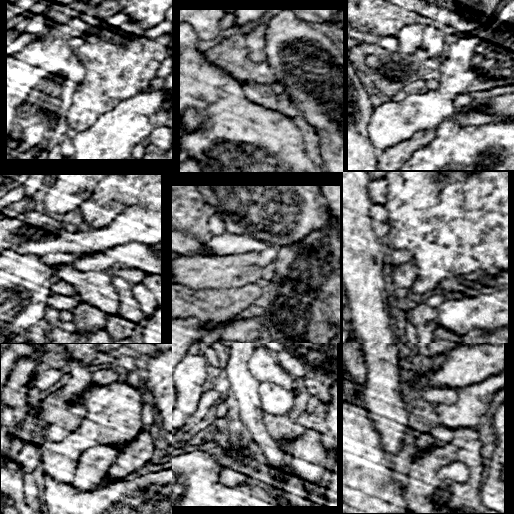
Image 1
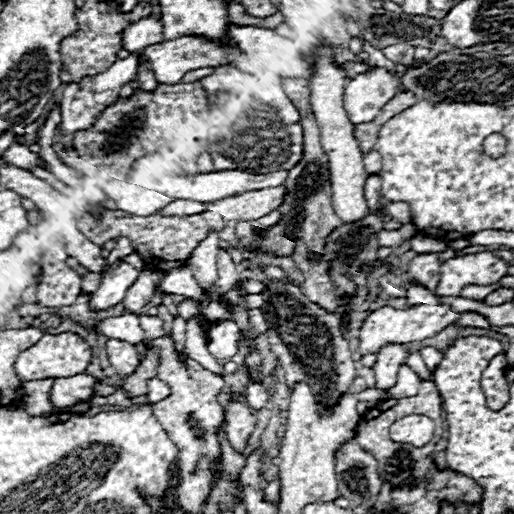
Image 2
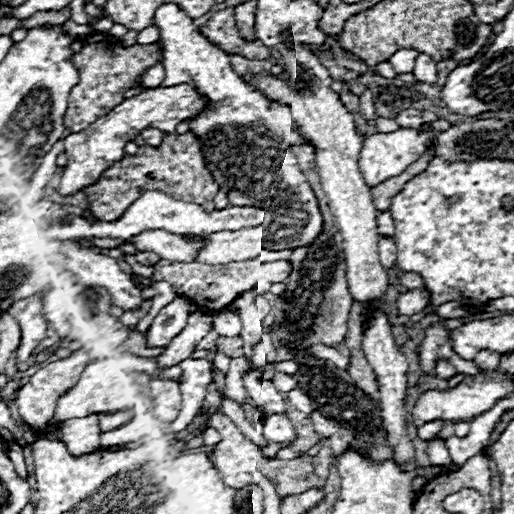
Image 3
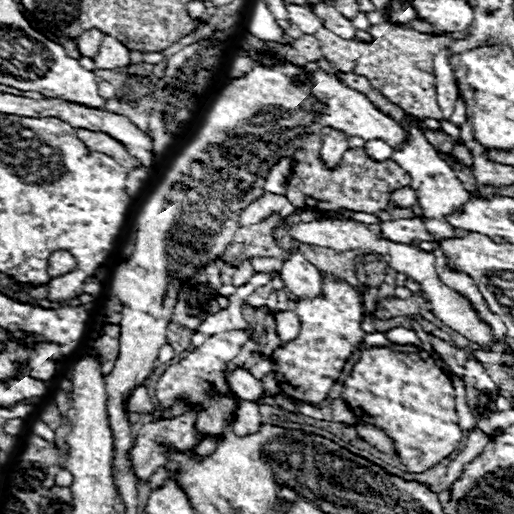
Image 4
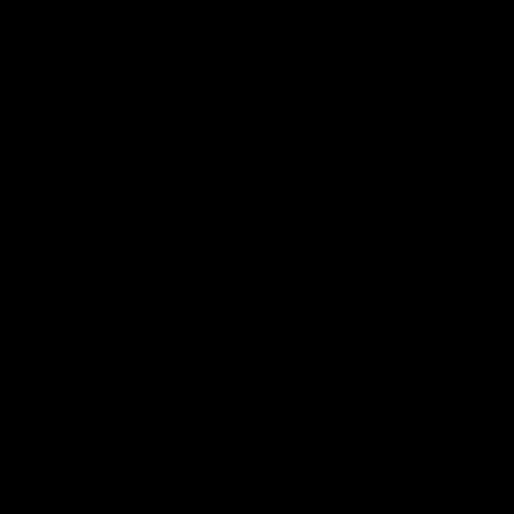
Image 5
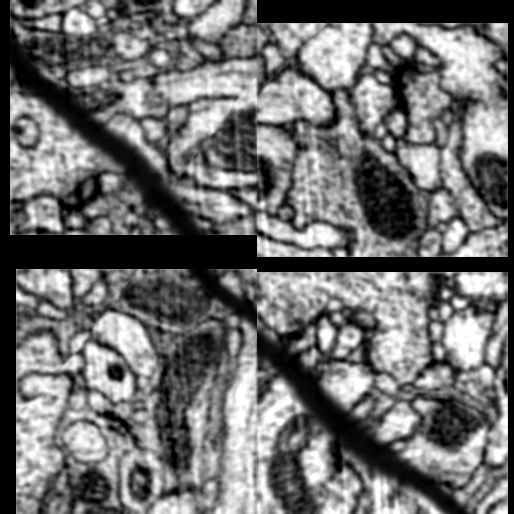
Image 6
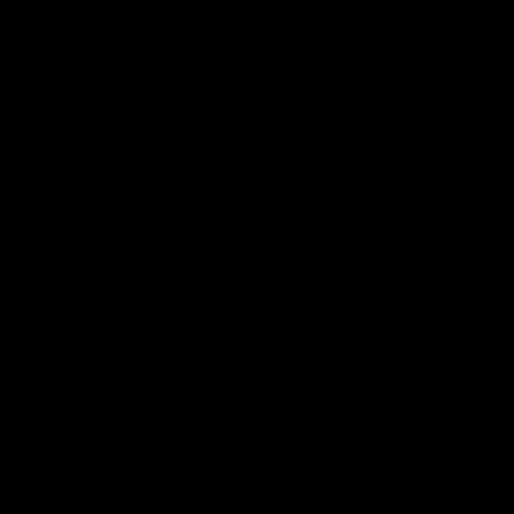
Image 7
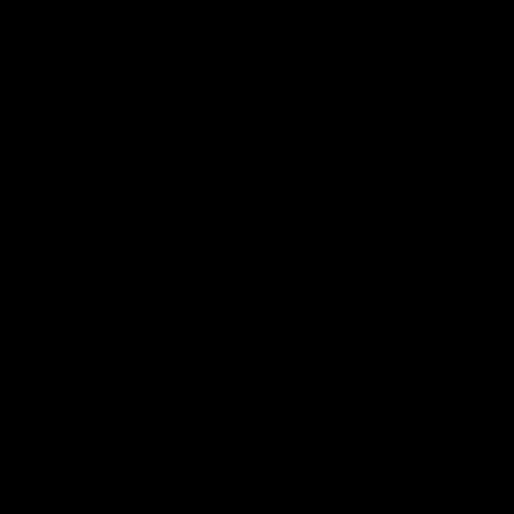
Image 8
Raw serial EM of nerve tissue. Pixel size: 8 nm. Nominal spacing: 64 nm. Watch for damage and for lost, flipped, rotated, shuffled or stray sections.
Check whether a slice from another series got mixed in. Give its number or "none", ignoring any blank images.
none

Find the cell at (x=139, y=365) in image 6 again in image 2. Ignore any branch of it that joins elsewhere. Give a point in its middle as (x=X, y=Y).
(x=388, y=326)

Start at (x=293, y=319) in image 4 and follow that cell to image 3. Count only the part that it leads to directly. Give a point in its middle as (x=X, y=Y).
(x=195, y=373)

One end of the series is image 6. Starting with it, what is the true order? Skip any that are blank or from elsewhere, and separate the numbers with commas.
6, 2, 3, 1, 4

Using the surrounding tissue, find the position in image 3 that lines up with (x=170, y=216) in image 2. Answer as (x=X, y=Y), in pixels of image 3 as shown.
(x=212, y=260)

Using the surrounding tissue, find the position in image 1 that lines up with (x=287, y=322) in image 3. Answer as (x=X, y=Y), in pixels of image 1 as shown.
(x=282, y=307)

